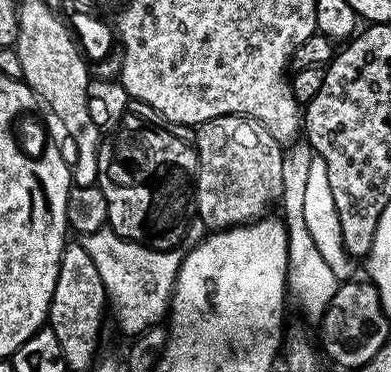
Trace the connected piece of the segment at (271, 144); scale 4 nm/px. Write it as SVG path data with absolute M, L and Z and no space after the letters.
M225 115L201 124L196 131L198 148L198 175L194 179L194 203L196 215L210 229L225 229L241 225L265 216L270 206L282 198L282 157L283 144L268 133L268 129L259 119L248 115Z

